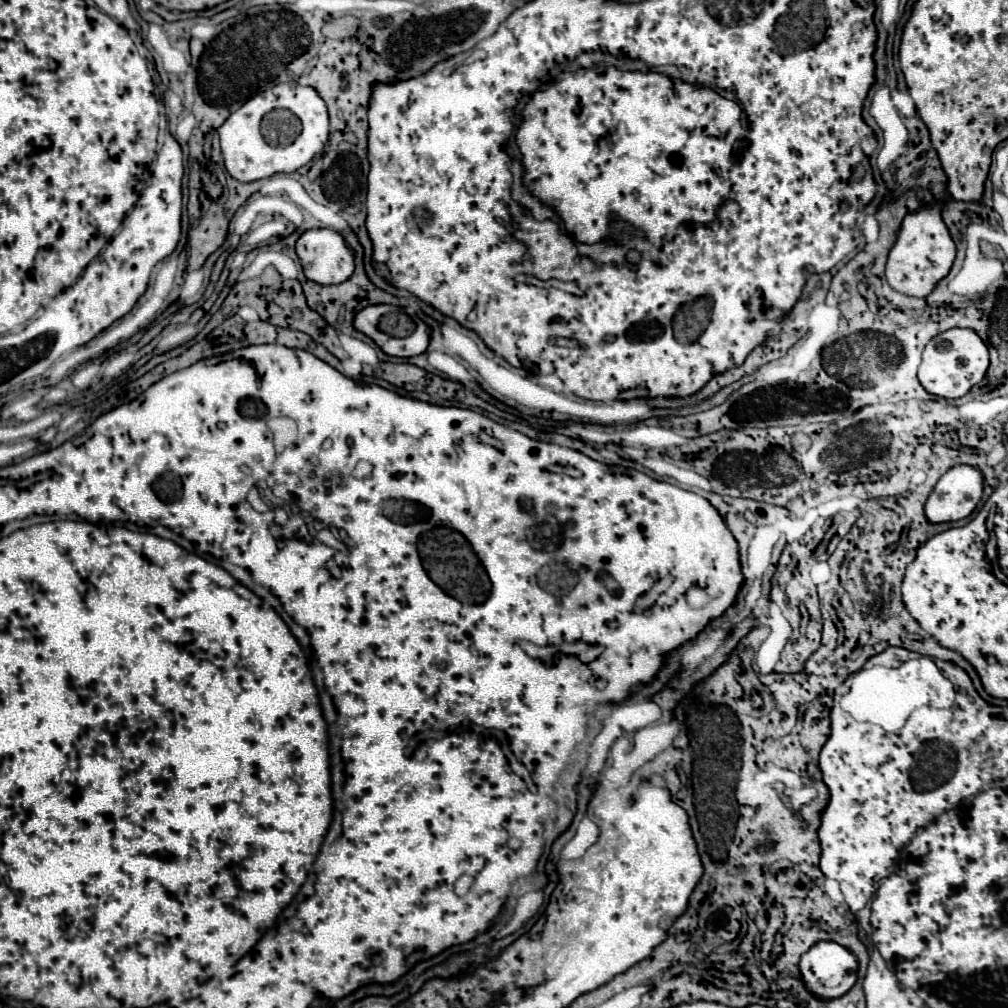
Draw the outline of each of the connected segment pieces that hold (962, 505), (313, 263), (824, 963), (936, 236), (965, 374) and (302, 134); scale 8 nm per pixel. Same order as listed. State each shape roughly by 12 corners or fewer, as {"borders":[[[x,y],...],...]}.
{"borders":[[[972,465],[946,471],[926,501],[932,523],[966,519],[984,493]],[[332,229],[296,243],[304,275],[322,285],[354,273],[354,251]],[[834,941],[800,959],[806,989],[842,997],[856,983],[856,955]],[[942,201],[908,213],[886,279],[926,297],[948,275],[956,245]],[[972,329],[936,335],[922,353],[920,385],[956,399],[988,369]],[[280,83],[218,127],[242,183],[298,171],[324,149],[312,87]]]}

